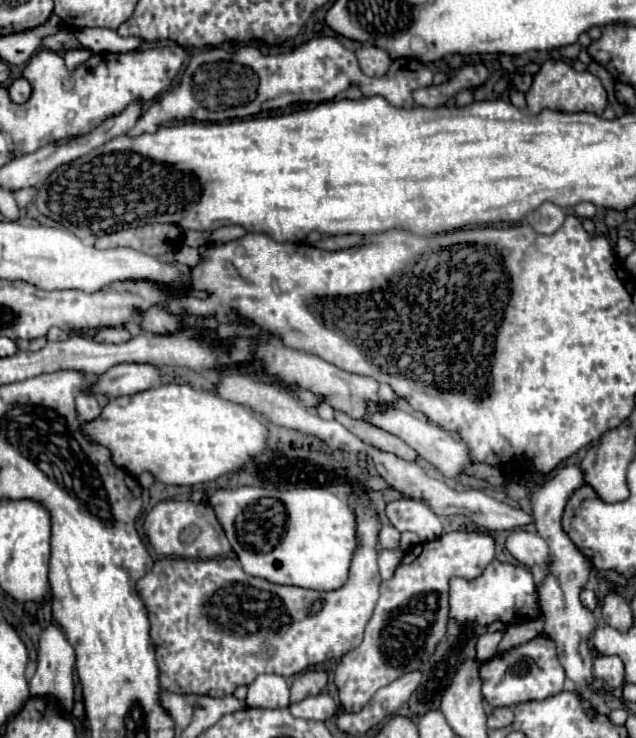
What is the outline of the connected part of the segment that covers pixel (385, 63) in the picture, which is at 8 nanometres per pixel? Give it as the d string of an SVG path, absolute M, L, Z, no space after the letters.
M361 45L357 51L355 51L357 59L359 59L359 65L361 65L361 71L369 77L379 77L383 73L387 73L389 65L391 65L391 57L375 47L375 45Z

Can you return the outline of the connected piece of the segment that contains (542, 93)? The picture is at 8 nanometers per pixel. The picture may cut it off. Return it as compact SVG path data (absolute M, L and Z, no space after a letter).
M549 59L539 67L539 71L533 77L531 89L527 91L527 111L531 115L539 113L541 109L553 109L563 113L587 111L587 113L601 115L605 105L607 105L607 93L595 75L591 75L589 71L577 73L565 61L555 61L555 59Z

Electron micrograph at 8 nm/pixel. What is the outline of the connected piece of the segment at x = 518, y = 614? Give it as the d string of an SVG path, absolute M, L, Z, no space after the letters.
M491 561L491 565L483 571L483 575L475 581L467 579L451 579L449 589L449 605L451 605L451 617L457 621L479 621L481 625L489 625L493 621L505 621L505 623L519 623L527 621L539 615L539 605L535 597L535 583L531 577L531 571L521 569L511 563L499 563Z

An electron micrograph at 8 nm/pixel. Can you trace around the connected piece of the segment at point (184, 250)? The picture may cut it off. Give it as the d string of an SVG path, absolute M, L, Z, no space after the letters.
M181 247L177 253L175 253L175 259L179 261L179 263L185 263L185 265L189 265L189 267L195 267L197 263L199 263L199 259L201 259L201 253L199 253L199 249L193 249L193 247Z

